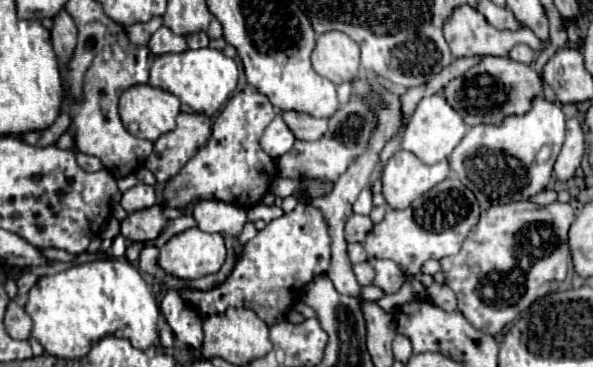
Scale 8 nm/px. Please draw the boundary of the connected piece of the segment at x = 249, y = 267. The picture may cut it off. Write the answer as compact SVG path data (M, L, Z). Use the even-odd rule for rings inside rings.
M298 203L292 213L270 221L254 239L250 239L232 273L222 285L210 291L180 291L182 299L196 307L200 317L223 313L232 307L246 307L256 311L268 325L284 321L294 305L292 285L308 285L316 275L324 275L330 265L330 235L328 221L310 203ZM278 293L278 299L276 299Z

